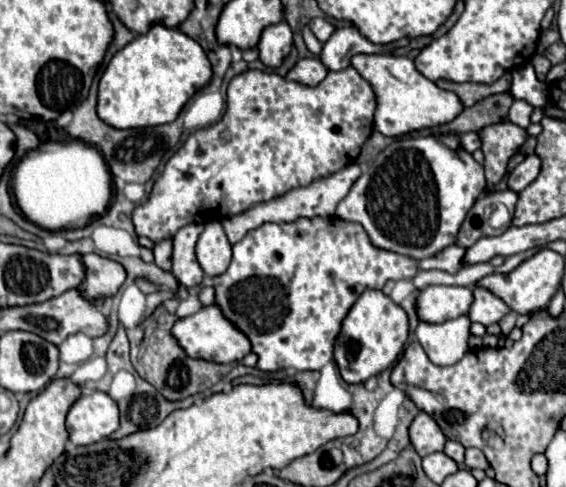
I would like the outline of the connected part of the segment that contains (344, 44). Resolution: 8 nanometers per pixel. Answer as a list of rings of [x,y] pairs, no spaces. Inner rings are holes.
[[[343,26],[333,32],[333,36],[323,44],[323,52],[319,60],[329,70],[345,70],[351,66],[351,56],[355,54],[385,54],[395,48],[407,46],[409,40],[397,40],[395,44],[371,44],[355,26]]]

